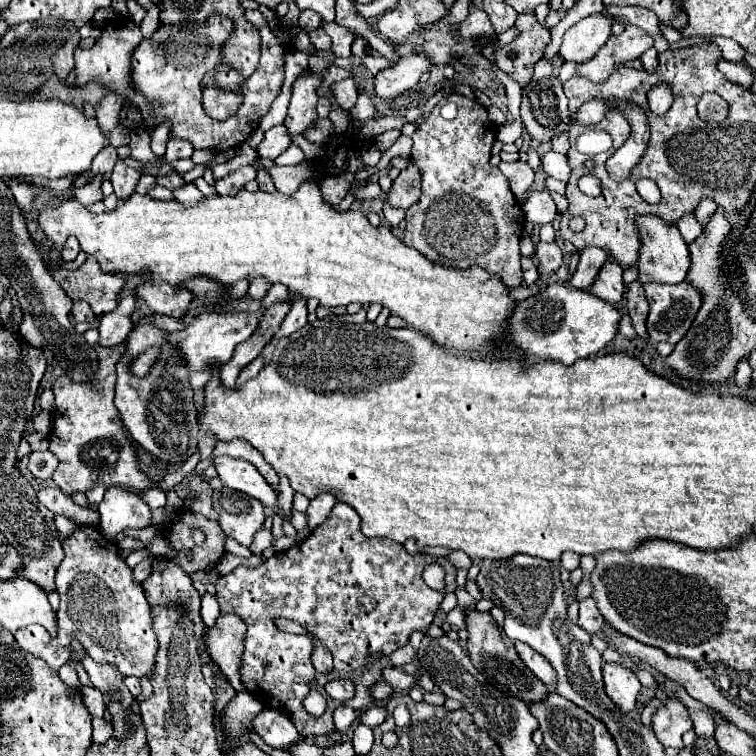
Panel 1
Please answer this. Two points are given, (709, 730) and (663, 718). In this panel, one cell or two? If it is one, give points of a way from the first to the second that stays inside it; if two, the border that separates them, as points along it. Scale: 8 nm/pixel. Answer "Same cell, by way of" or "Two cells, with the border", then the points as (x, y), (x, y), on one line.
Two cells, with the border (673, 696), (677, 698), (679, 702), (682, 702), (683, 706), (687, 708), (687, 712), (689, 713), (689, 716), (692, 720), (693, 729)

